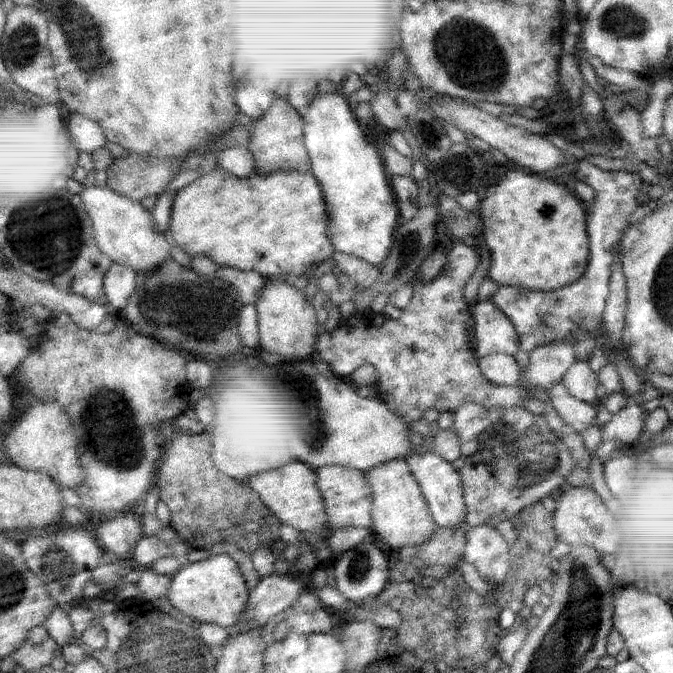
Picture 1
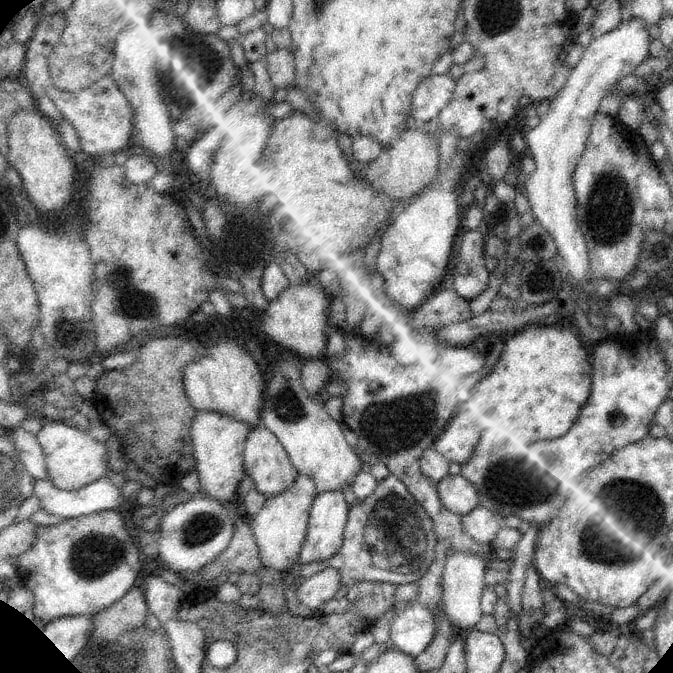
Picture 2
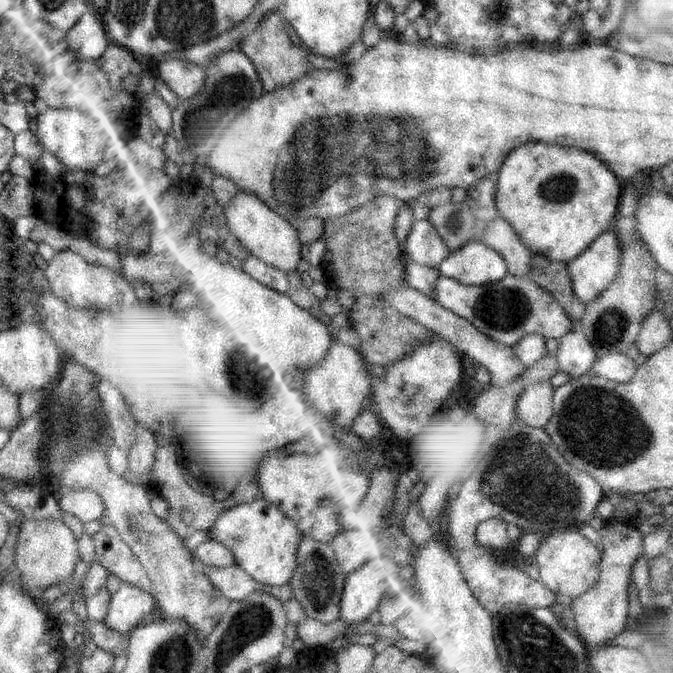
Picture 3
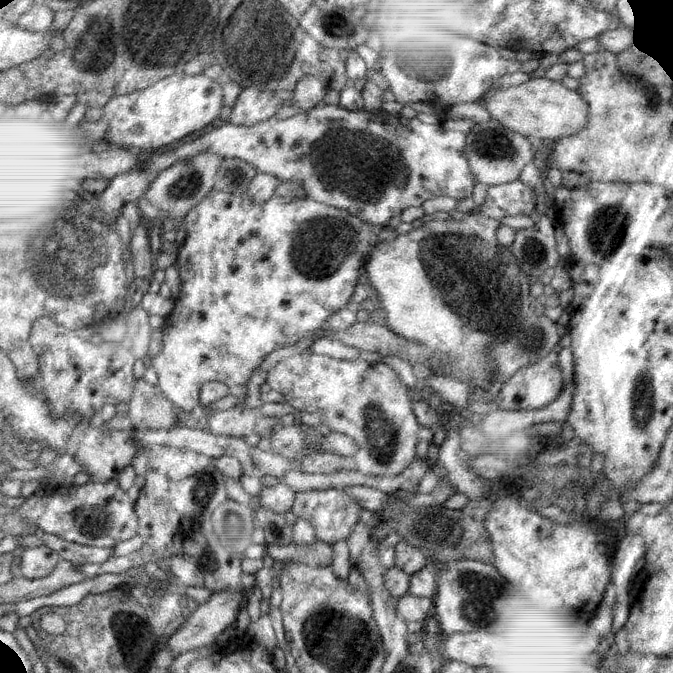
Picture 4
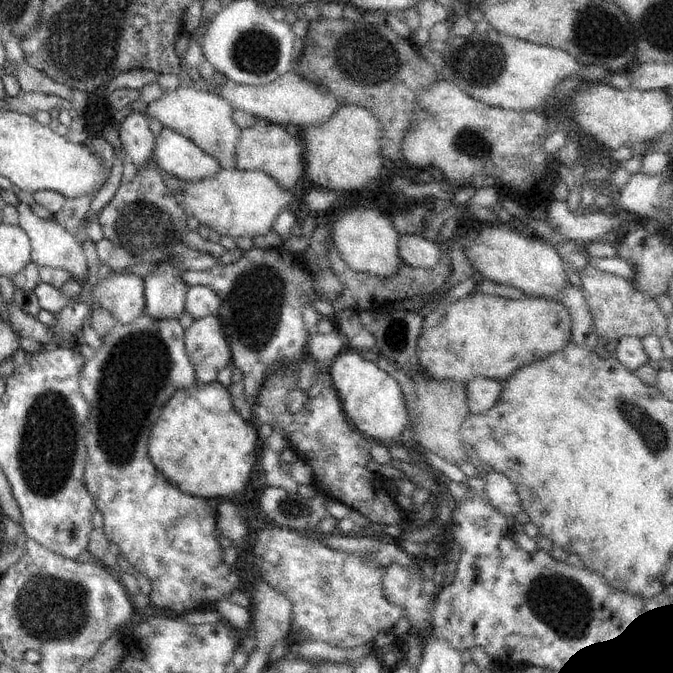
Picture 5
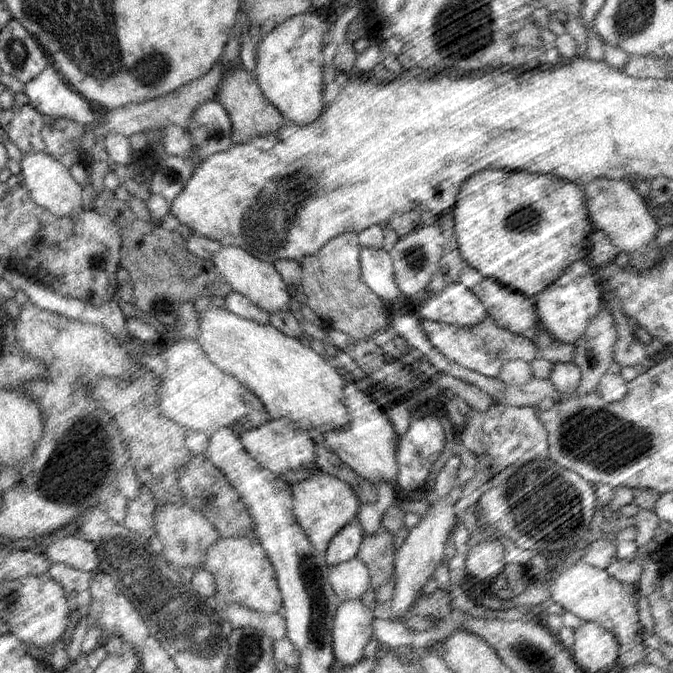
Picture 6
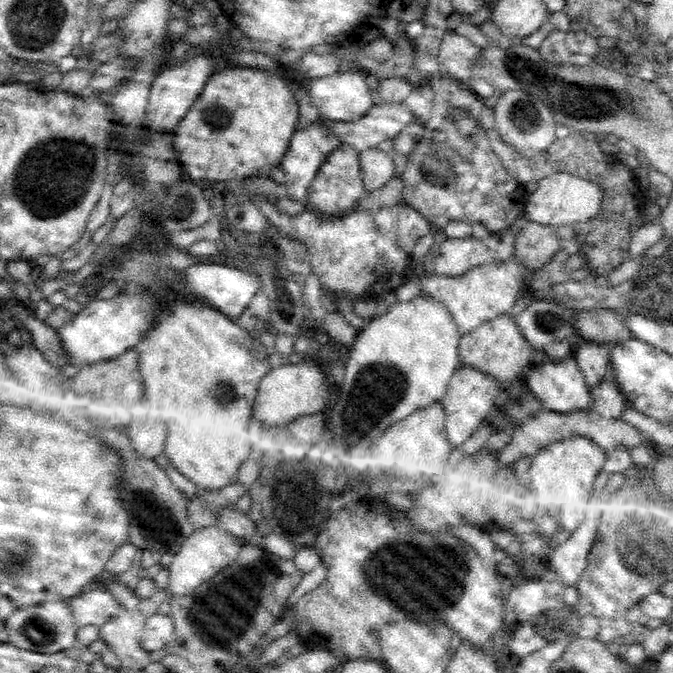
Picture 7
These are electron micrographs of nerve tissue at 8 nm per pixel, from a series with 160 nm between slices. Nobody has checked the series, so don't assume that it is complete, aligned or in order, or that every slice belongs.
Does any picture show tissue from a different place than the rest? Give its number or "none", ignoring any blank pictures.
4

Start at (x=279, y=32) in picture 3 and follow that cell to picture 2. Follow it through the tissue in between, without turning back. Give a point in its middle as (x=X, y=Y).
(x=404, y=172)

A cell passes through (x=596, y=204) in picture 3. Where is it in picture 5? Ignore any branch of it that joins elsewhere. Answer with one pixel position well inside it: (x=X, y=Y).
(x=200, y=443)

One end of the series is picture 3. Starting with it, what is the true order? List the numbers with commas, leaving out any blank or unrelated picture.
3, 6, 7, 1, 2, 5

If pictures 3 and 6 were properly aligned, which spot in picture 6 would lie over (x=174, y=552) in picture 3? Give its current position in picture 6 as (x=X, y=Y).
(x=176, y=584)

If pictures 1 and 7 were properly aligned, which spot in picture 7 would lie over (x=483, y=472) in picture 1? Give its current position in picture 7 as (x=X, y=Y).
(x=474, y=197)

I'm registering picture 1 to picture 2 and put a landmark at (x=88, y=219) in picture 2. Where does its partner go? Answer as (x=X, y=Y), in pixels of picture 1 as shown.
(x=62, y=408)

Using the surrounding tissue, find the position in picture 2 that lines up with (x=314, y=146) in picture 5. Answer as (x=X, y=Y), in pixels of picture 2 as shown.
(x=250, y=432)

